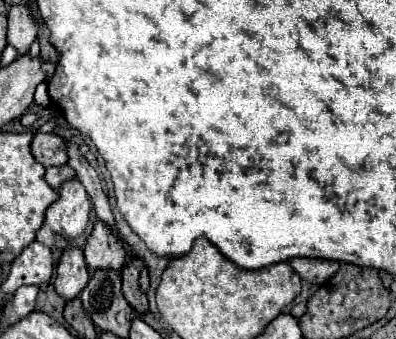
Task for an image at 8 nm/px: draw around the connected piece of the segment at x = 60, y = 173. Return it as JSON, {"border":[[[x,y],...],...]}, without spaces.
{"border":[[[61,165],[61,167],[49,167],[45,173],[45,181],[53,187],[59,189],[59,185],[63,181],[69,181],[71,177],[75,177],[75,171],[69,165]]]}

